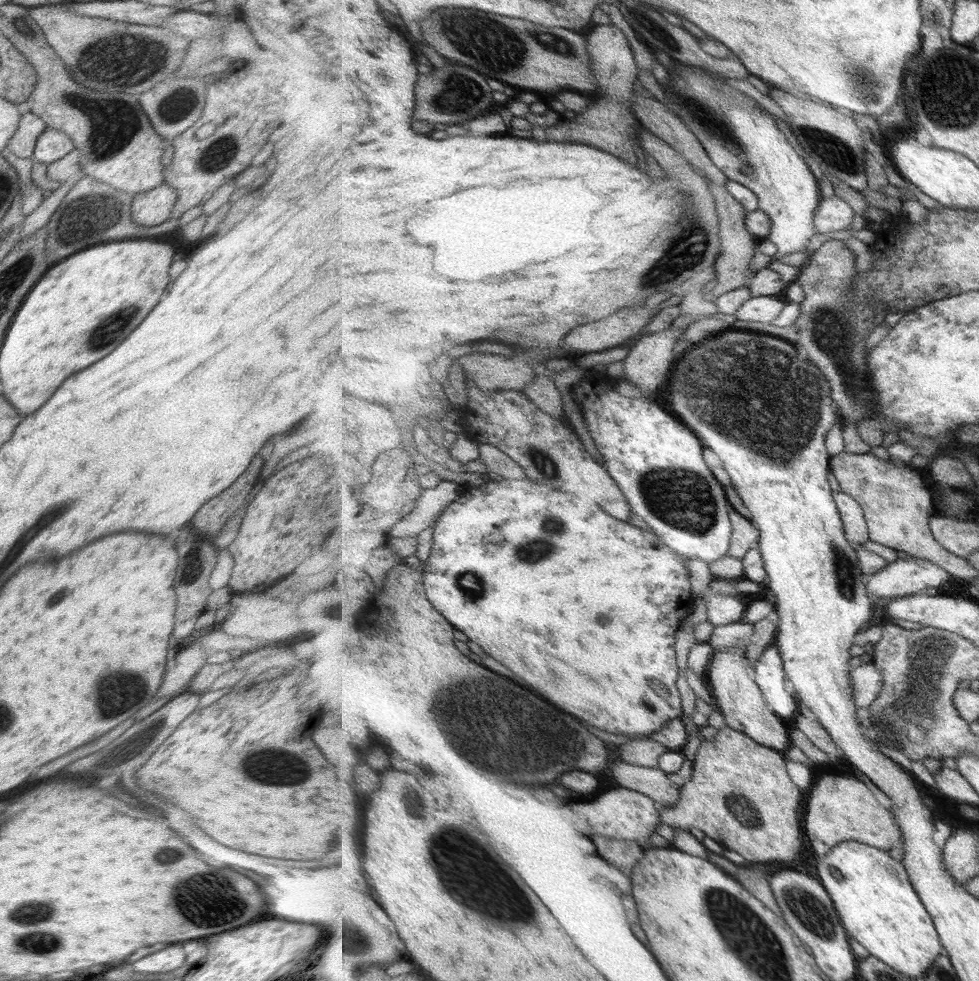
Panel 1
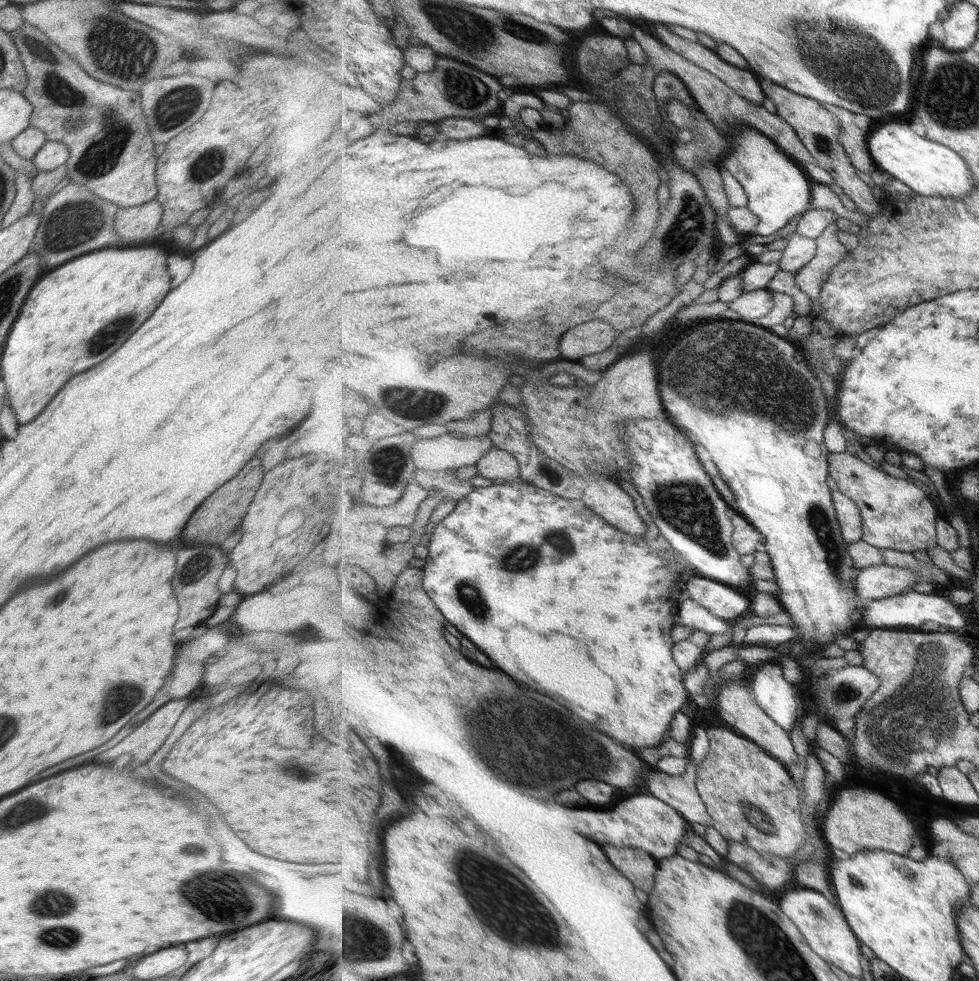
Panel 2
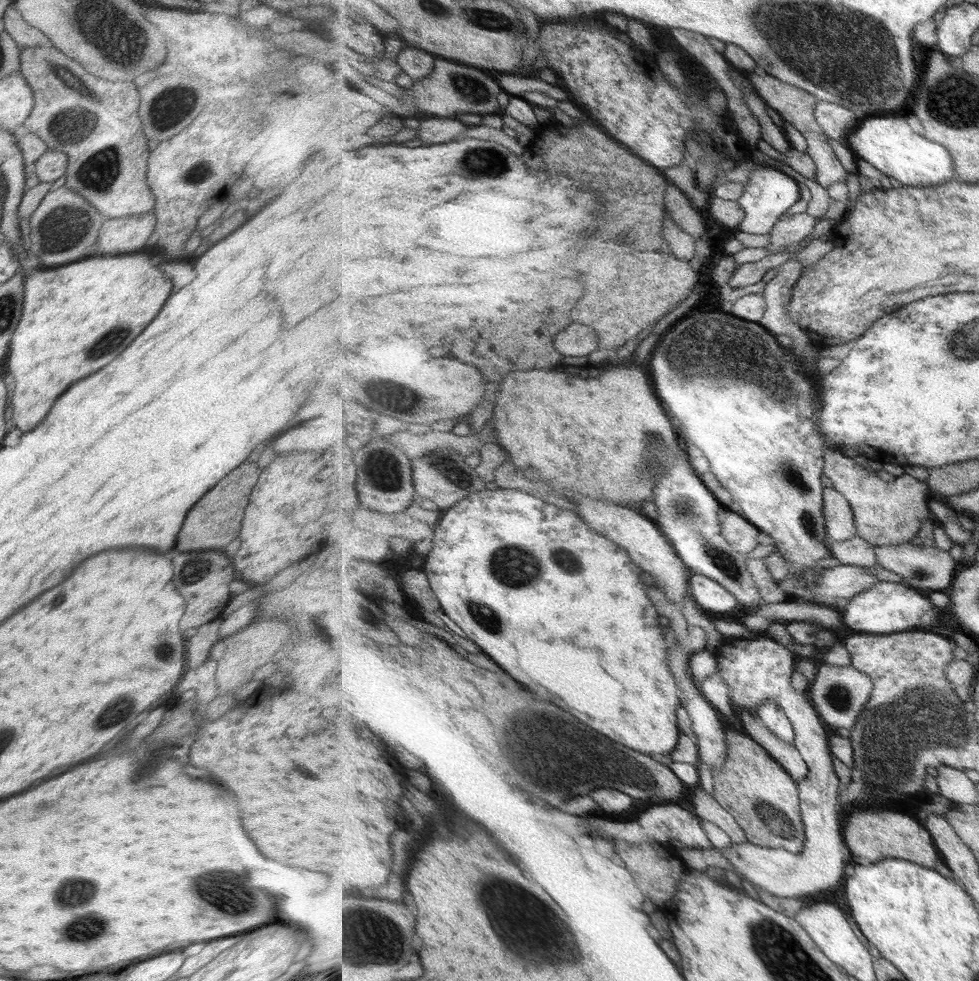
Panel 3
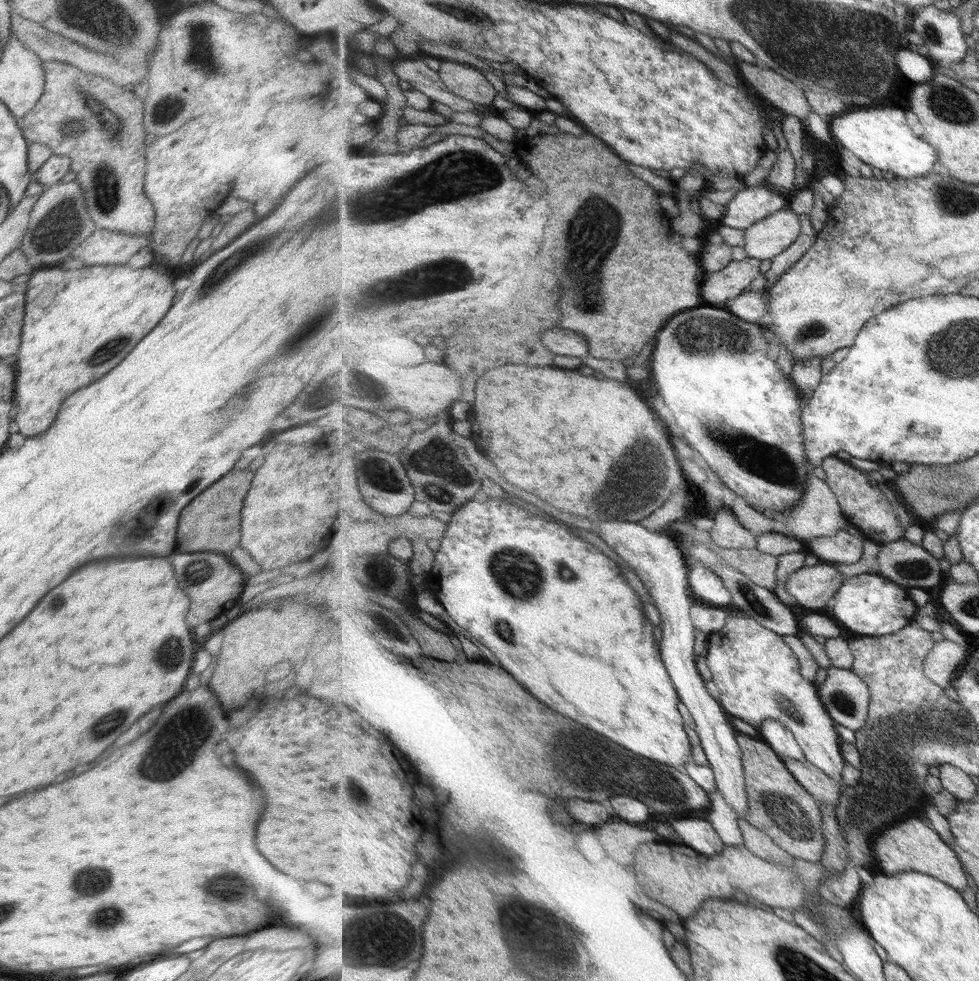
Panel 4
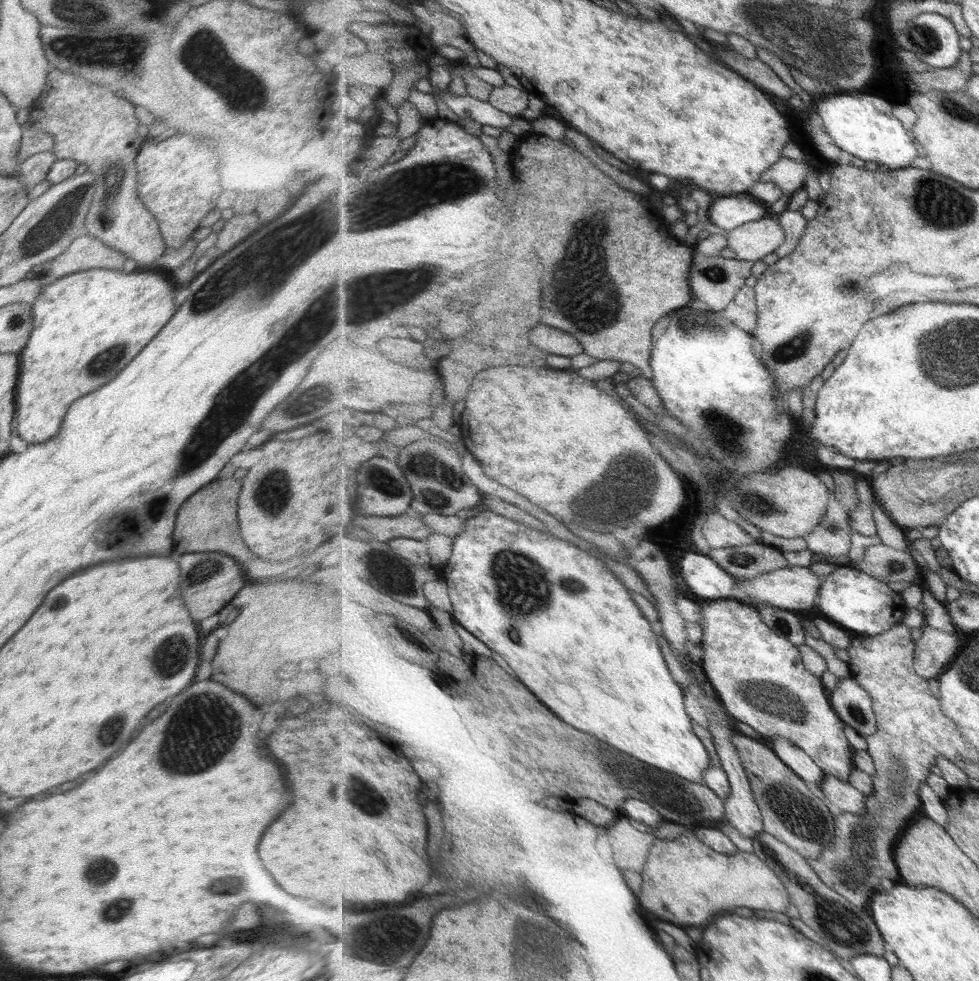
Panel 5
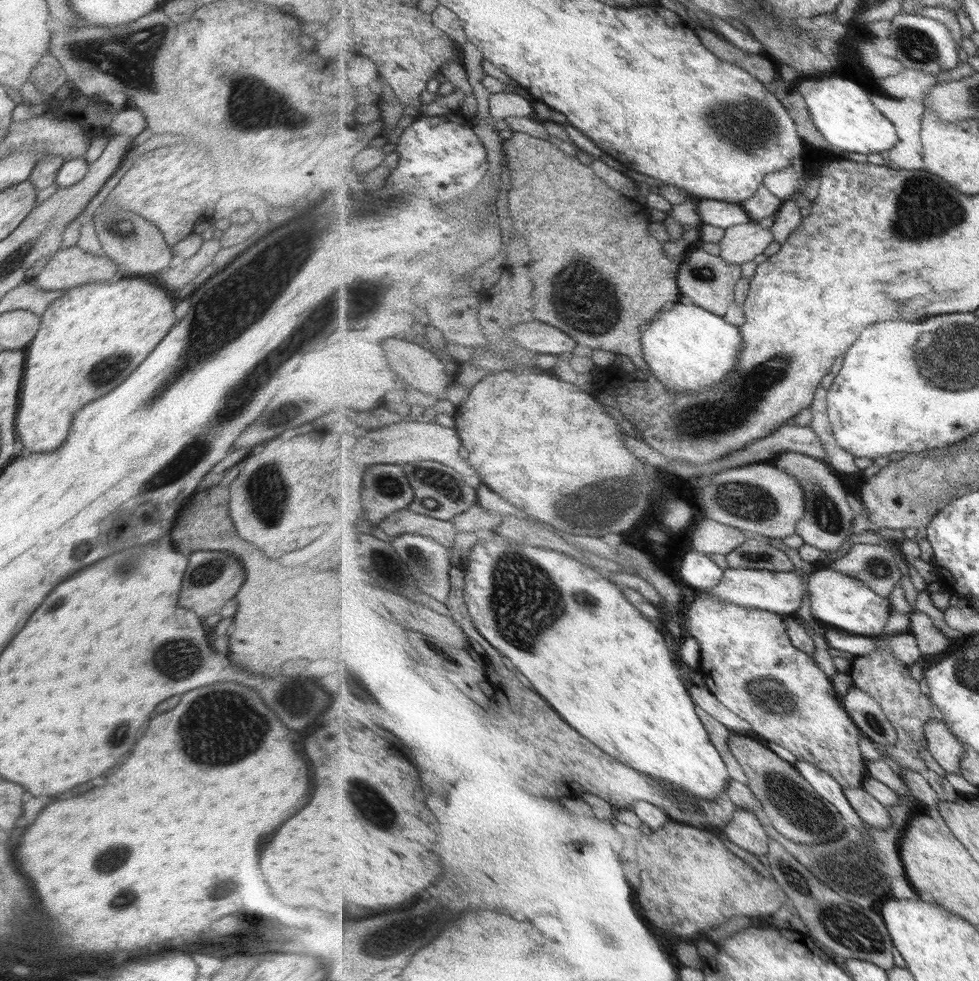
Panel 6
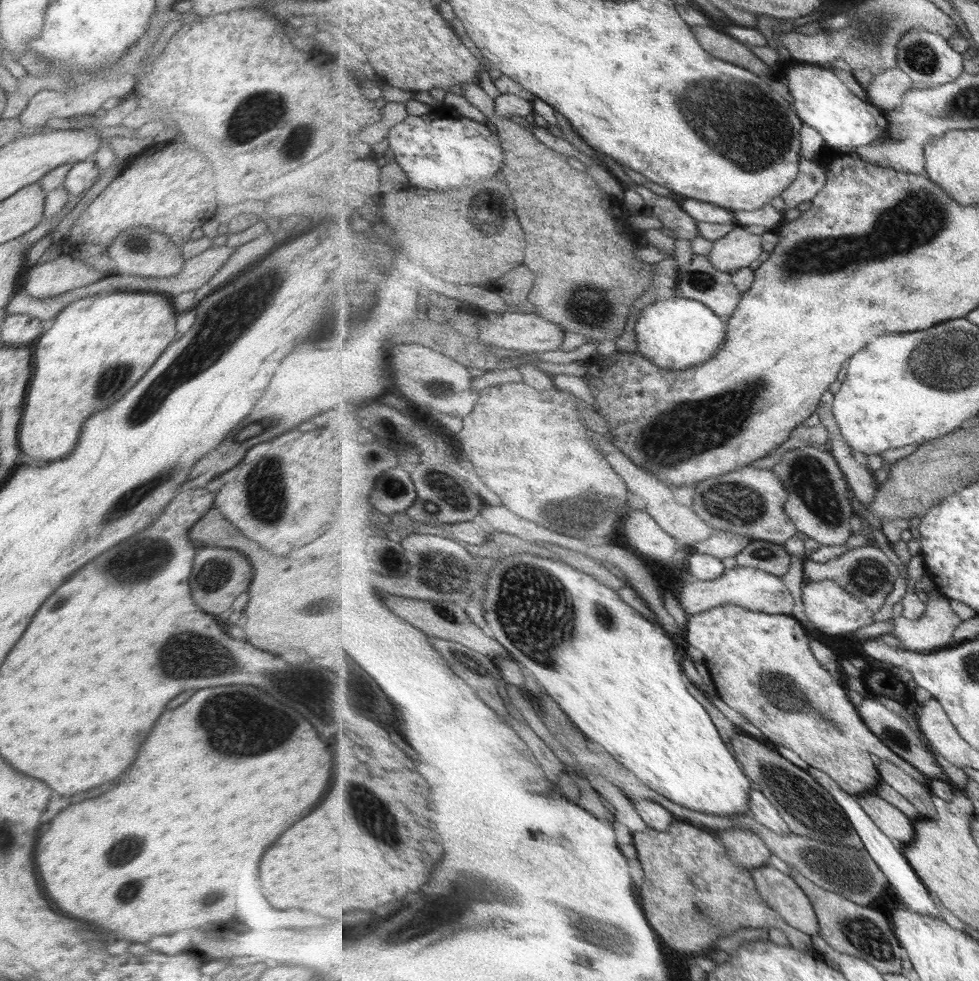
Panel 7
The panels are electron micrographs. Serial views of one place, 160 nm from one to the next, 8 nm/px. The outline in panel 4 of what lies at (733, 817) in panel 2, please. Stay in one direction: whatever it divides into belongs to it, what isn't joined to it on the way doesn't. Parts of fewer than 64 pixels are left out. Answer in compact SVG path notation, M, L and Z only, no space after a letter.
M742 733L737 734L737 740L743 751L749 803L744 819L768 834L785 852L809 862L821 860L826 842L820 802L801 786L788 766L785 766L782 757L767 742Z

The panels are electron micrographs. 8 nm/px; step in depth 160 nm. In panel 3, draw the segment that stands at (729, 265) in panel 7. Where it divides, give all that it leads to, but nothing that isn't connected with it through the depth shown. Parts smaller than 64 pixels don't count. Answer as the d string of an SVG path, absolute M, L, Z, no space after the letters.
M809 212L797 215L783 215L777 225L771 231L772 244L768 246L770 254L785 252L786 248L793 243L801 242L808 238L816 228L818 220Z

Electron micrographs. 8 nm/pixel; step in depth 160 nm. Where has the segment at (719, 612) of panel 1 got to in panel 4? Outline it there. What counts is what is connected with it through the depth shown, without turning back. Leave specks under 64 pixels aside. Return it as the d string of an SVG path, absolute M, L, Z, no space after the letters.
M690 561L690 585L699 598L710 606L729 606L732 604L731 593L727 590L720 576L717 576L702 562Z

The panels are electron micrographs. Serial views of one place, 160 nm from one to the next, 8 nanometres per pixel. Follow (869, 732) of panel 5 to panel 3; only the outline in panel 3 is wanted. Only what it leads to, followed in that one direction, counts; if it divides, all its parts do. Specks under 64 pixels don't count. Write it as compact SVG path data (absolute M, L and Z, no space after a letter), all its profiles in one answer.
M823 664L820 666L817 680L811 687L810 698L825 725L832 730L841 727L851 731L867 702L872 698L873 690L873 680L869 675L857 670L857 667Z

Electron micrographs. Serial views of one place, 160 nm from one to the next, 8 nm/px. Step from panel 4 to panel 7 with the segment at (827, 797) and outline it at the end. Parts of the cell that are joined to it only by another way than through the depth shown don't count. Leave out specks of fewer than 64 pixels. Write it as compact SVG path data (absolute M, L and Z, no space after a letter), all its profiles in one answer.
M874 792L858 795L861 807L873 822L889 837L905 844L915 836L915 820L909 819L897 807Z

